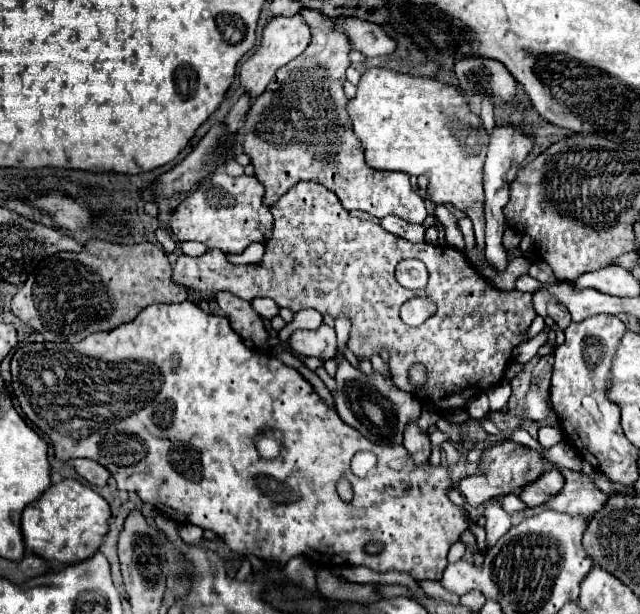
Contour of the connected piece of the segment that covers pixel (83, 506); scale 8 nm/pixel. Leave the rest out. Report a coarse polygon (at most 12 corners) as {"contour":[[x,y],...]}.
{"contour":[[75,479],[25,507],[29,551],[63,565],[101,547],[109,503]]}

